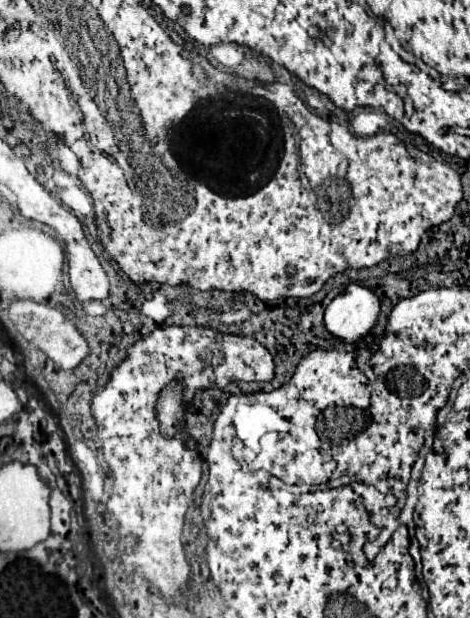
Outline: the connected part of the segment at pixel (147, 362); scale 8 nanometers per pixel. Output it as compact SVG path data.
M158 325L154 333L134 343L108 385L94 395L92 415L104 449L104 459L114 473L114 493L108 511L120 523L120 535L136 533L140 543L134 555L124 555L126 573L134 569L156 585L166 599L178 599L180 587L188 587L190 565L180 543L184 515L190 497L200 481L200 457L184 447L182 437L164 439L158 431L154 403L170 379L184 383L184 399L192 401L194 391L226 387L230 381L272 381L274 361L254 337L220 333L204 325Z

